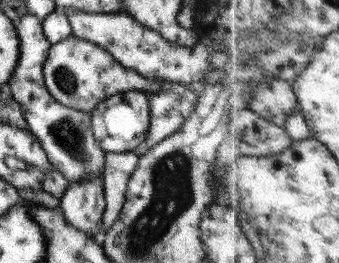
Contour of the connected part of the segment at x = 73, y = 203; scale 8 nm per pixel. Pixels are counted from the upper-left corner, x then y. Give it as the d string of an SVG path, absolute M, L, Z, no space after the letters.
M100 176L82 183L70 183L62 198L59 210L66 222L88 237L100 235L106 202L103 180Z

